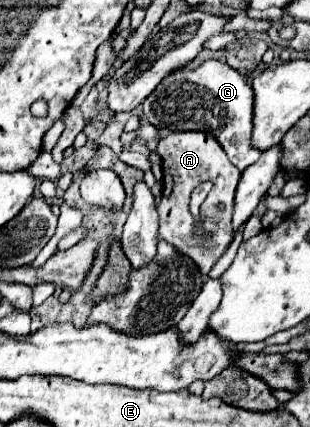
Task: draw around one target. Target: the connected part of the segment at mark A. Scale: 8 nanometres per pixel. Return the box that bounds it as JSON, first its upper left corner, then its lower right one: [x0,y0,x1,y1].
[157,131,239,279]

